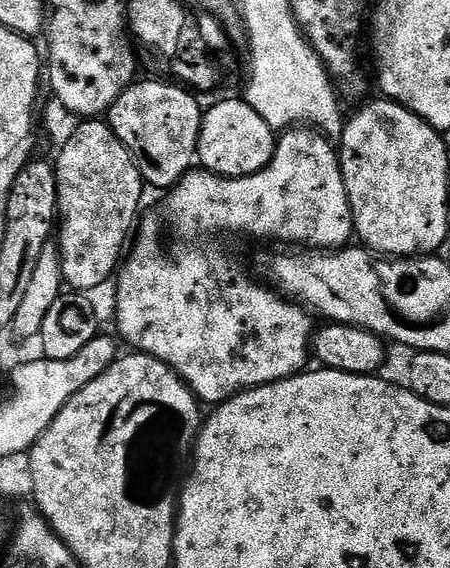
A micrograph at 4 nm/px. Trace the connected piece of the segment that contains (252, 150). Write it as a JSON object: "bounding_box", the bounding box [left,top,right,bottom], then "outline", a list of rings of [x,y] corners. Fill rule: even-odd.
{"bounding_box":[198,100,277,178],"outline":[[[244,100],[220,102],[203,111],[198,162],[203,169],[219,174],[222,178],[244,178],[270,164],[277,141],[274,130]]]}

